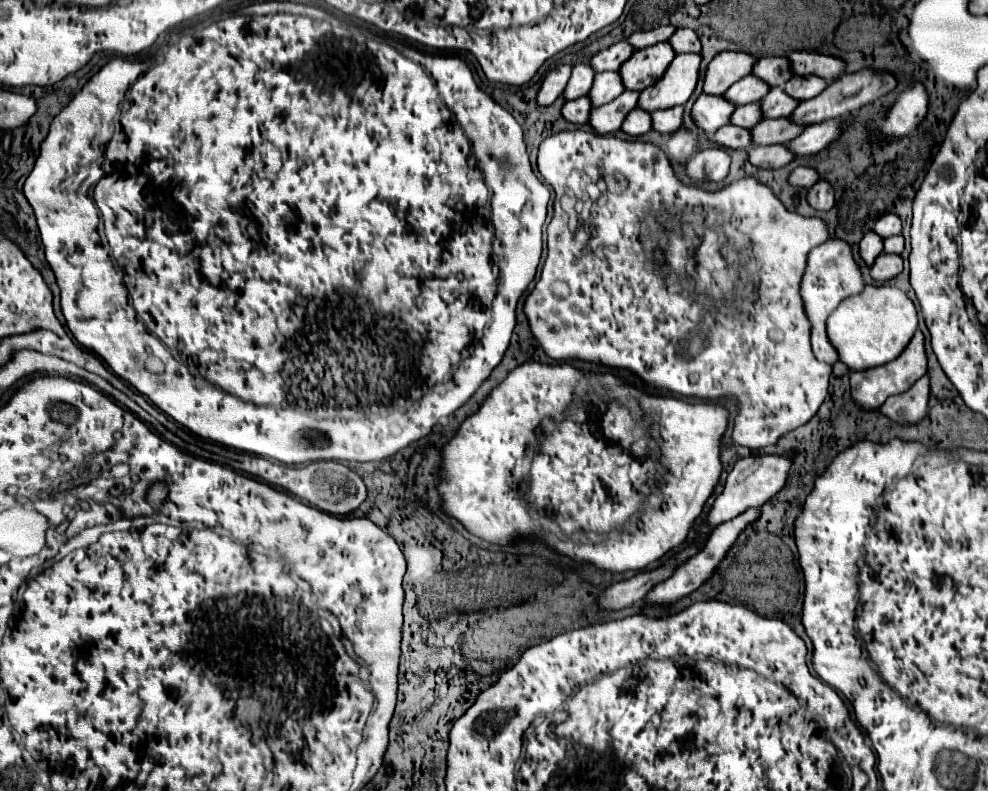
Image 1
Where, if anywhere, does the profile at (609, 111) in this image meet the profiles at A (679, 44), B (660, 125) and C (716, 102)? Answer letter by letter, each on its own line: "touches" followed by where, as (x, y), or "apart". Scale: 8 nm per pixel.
A: apart
B: apart
C: apart

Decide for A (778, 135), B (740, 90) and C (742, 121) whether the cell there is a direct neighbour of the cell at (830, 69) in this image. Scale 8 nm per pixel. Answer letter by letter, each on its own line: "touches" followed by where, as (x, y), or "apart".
A: apart
B: apart
C: apart

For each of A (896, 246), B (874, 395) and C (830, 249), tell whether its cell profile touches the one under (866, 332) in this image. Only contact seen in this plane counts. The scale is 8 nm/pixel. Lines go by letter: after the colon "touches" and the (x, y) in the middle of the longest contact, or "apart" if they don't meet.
A: apart
B: touches (887, 361)
C: touches (830, 314)

